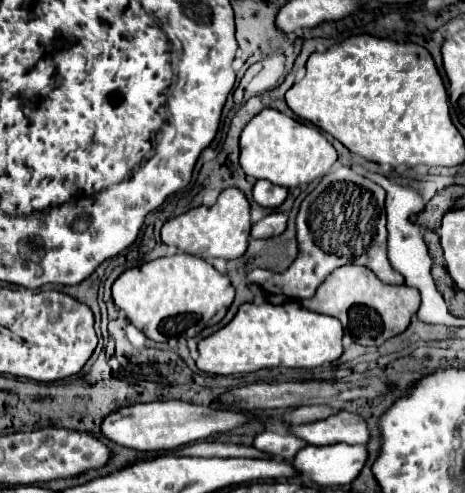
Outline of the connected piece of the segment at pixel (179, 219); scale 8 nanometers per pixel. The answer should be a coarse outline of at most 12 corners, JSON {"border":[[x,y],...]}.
{"border":[[238,188],[162,226],[162,242],[198,258],[240,258],[250,204]]}

